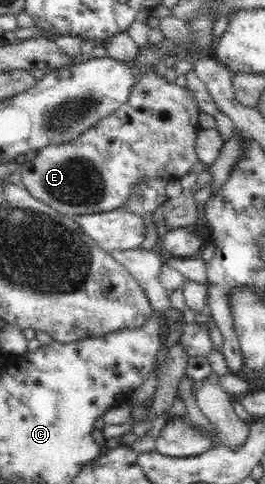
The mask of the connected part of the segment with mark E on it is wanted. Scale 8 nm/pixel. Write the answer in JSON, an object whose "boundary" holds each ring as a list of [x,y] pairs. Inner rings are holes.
{"boundary":[[[150,66],[150,69],[146,69],[142,75],[139,77],[139,83],[132,86],[128,101],[118,109],[116,113],[112,113],[110,117],[98,121],[96,125],[87,129],[78,139],[70,141],[70,143],[64,143],[64,145],[50,145],[50,147],[44,147],[41,149],[33,160],[25,161],[21,167],[21,175],[24,187],[30,192],[33,198],[38,199],[38,201],[44,202],[49,205],[52,209],[59,211],[67,216],[89,214],[94,212],[102,212],[113,210],[124,202],[127,202],[129,198],[130,190],[132,186],[139,182],[140,178],[144,176],[168,176],[171,179],[179,179],[185,173],[192,170],[192,167],[198,163],[198,154],[196,153],[196,139],[199,130],[199,103],[196,100],[196,96],[192,94],[192,90],[188,86],[181,87],[176,85],[173,81],[169,81],[165,75],[158,75],[158,73]]]}

